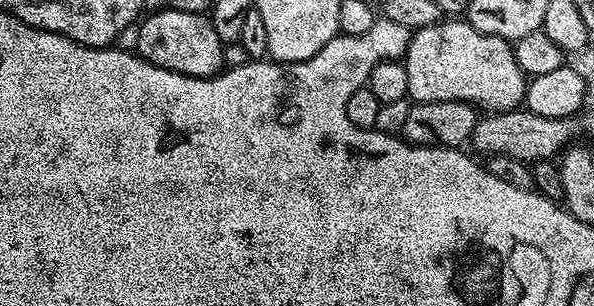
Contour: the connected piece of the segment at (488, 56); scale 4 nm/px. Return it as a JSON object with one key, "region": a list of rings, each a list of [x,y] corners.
{"region":[[[447,19],[440,24],[414,30],[405,54],[405,66],[408,75],[407,97],[415,103],[466,101],[468,105],[474,105],[483,111],[506,111],[520,108],[527,96],[528,78],[517,63],[512,42],[477,31],[463,19]]]}

